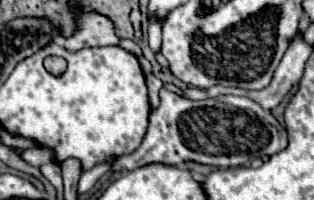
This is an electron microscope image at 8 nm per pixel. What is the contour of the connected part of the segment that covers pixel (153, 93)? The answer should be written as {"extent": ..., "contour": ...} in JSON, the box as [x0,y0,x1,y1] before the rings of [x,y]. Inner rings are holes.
{"extent":[145,73,163,108],"contour":[[[147,73],[145,75],[146,85],[148,88],[148,97],[151,107],[157,108],[160,104],[159,91],[163,88],[163,82],[155,77],[153,73]]]}

